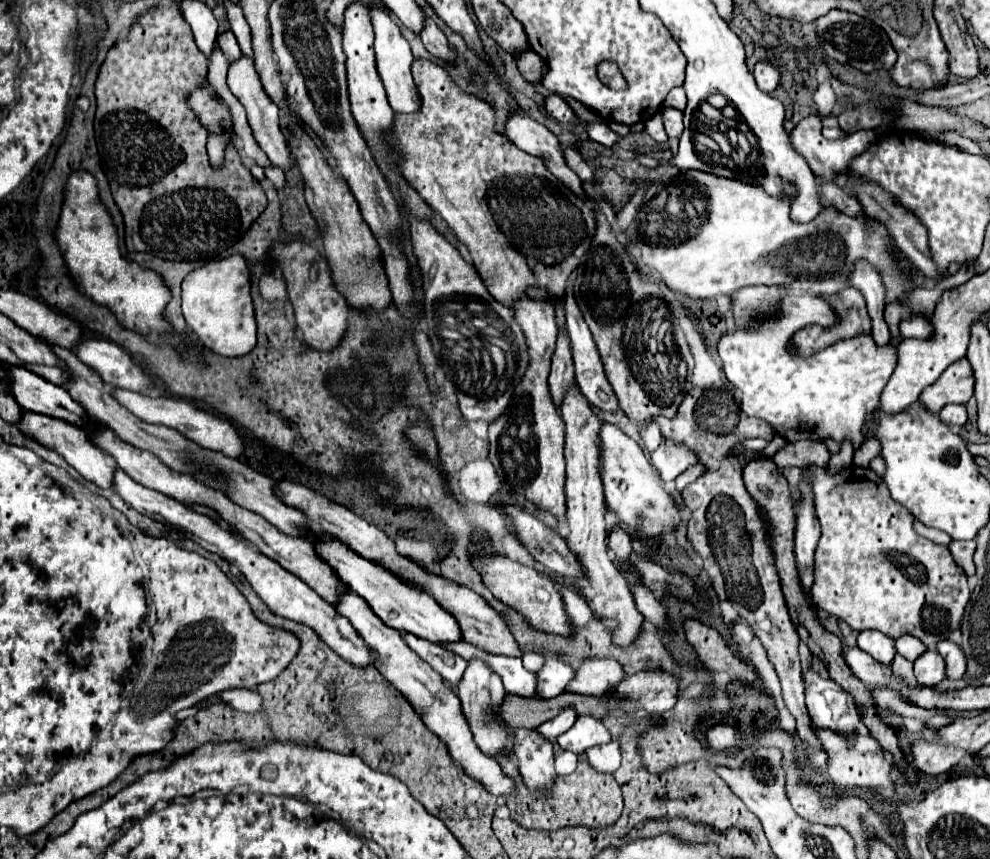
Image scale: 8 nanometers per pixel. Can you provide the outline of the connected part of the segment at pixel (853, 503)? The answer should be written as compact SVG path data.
M815 466L815 468L809 470L809 474L811 474L811 480L813 480L813 492L815 492L815 512L817 512L819 522L821 522L821 538L819 538L819 544L817 544L817 550L815 550L815 572L813 572L813 578L815 580L813 580L813 588L811 588L813 602L819 608L823 608L825 612L829 612L831 616L835 616L839 620L845 620L857 632L861 632L861 630L879 630L879 632L883 632L889 638L897 638L901 634L911 634L911 636L923 640L923 644L927 646L927 650L935 650L935 644L937 642L949 638L949 634L959 628L961 618L965 614L965 606L969 602L969 594L971 594L969 584L967 584L967 576L953 562L949 548L931 542L931 540L919 536L913 530L913 516L907 512L907 508L903 508L901 504L897 504L889 496L889 490L887 490L885 482L871 468L849 466L849 468L843 468L841 472L837 472L835 476L831 476L825 468L817 468Z

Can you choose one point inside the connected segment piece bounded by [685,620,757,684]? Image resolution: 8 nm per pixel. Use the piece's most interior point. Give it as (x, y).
(707, 642)

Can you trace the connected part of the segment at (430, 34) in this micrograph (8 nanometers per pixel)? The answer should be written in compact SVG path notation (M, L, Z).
M425 16L425 28L421 30L421 40L423 40L423 46L433 56L443 58L443 60L455 60L455 54L449 50L445 34L439 30L439 26L429 16Z

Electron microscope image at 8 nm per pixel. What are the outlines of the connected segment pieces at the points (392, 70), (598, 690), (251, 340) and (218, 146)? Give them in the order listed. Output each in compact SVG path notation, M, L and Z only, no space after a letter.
M371 6L371 20L373 20L373 30L375 30L375 56L377 56L377 72L383 80L383 86L387 90L387 98L389 104L393 108L393 112L397 114L413 114L417 112L417 108L421 108L421 96L415 88L415 82L411 78L411 50L407 40L401 36L397 24L383 12Z
M583 660L579 668L575 668L575 676L569 682L569 692L587 694L587 696L611 696L611 704L615 698L613 686L623 680L625 674L621 664L615 660Z
M231 254L189 272L183 280L183 316L187 326L211 352L229 358L249 354L257 344L257 322L245 256Z
M205 78L199 88L193 88L187 94L187 106L197 114L201 126L207 130L209 162L213 168L219 168L225 162L227 144L233 144L237 138L229 104L217 94L209 78Z

